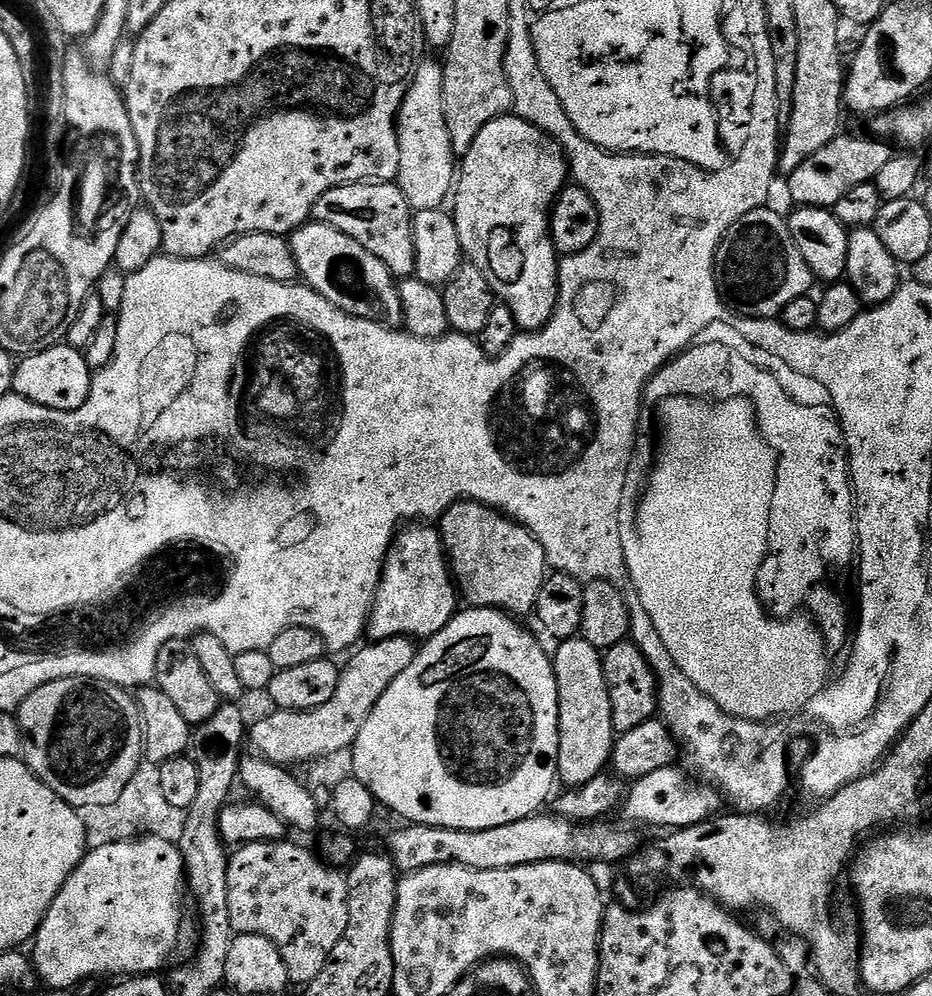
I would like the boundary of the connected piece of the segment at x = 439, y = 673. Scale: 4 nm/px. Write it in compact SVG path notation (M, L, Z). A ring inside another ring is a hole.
M465 607L457 611L451 622L438 634L427 637L419 645L414 662L390 682L390 690L378 698L362 734L352 743L350 757L356 779L368 787L377 805L389 808L401 816L408 824L425 824L435 828L454 830L490 830L494 826L506 826L527 816L537 815L540 808L553 795L552 787L558 784L558 750L560 749L560 707L558 706L558 682L554 674L552 656L523 628L509 613L498 608Z

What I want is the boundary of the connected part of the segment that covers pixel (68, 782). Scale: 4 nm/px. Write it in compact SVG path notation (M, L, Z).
M71 676L70 678L62 678L58 682L46 682L46 686L38 686L38 690L34 690L34 694L30 694L30 698L26 698L26 702L20 704L15 718L20 724L20 733L24 739L22 753L24 763L31 768L39 780L46 786L50 786L50 790L54 790L54 794L58 794L58 798L65 800L74 809L84 806L110 807L112 803L120 802L123 798L123 791L127 788L127 783L130 782L145 759L144 724L140 707L137 704L137 697L129 689L120 688L117 684L111 684L105 680Z

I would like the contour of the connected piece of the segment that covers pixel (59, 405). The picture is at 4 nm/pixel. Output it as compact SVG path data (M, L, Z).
M65 342L56 344L50 350L23 357L13 369L12 392L47 409L73 412L86 404L93 375L85 353Z

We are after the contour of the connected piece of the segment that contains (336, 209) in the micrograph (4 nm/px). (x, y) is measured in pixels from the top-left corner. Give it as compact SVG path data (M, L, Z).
M365 182L343 184L341 188L322 194L316 203L315 219L322 224L342 230L346 238L354 238L358 246L366 246L378 262L382 262L397 278L412 278L416 274L416 251L414 250L414 210L406 202L396 182Z

